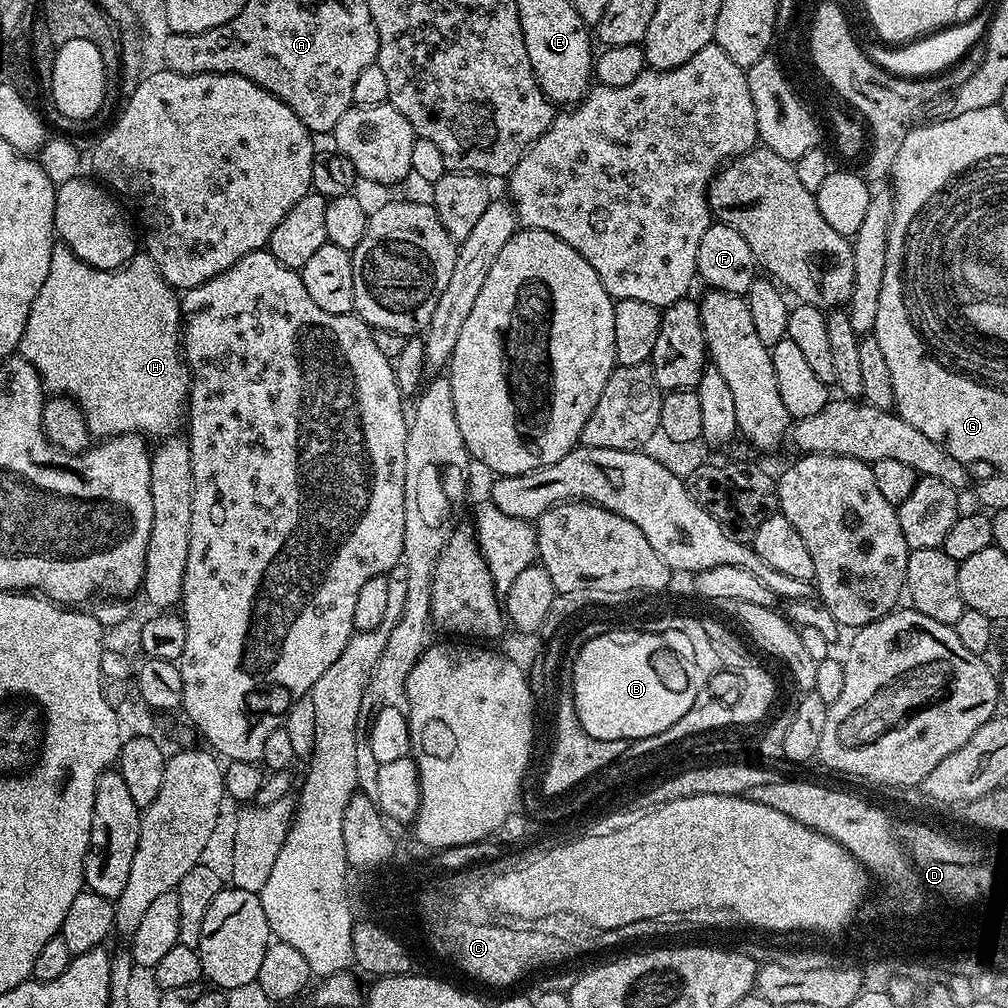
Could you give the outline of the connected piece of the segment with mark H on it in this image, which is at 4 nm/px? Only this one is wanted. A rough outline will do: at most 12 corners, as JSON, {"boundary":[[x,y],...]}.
{"boundary":[[147,254],[50,258],[19,355],[96,438],[186,420],[182,313]]}

